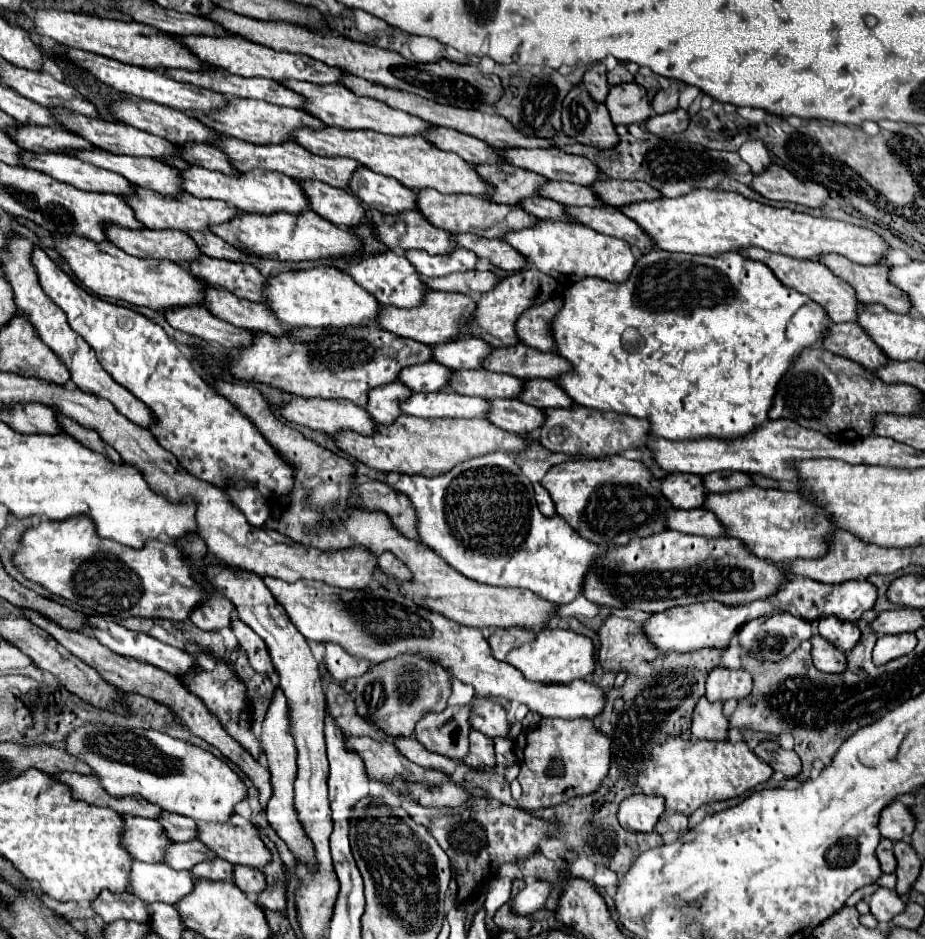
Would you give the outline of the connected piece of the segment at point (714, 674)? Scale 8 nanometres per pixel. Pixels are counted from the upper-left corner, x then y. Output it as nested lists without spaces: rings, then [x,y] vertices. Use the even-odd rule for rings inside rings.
[[[712,669],[706,681],[706,697],[708,701],[728,701],[728,699],[744,699],[752,693],[752,675],[748,671],[732,671],[732,669]]]

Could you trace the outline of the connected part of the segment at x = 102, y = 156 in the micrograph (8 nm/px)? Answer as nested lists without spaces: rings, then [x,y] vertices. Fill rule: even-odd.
[[[80,149],[80,151],[66,151],[66,153],[86,161],[86,163],[92,163],[100,169],[118,173],[138,187],[146,187],[146,189],[158,191],[162,195],[182,193],[180,171],[174,167],[168,167],[152,157],[124,157],[124,155],[106,153],[100,149]]]

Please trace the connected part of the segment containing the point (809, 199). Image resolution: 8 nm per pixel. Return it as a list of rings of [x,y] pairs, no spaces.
[[[770,163],[762,173],[756,173],[750,187],[766,199],[790,201],[806,207],[822,207],[828,191],[812,181],[798,181],[784,167]]]

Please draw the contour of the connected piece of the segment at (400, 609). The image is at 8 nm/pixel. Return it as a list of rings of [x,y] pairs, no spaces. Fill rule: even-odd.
[[[264,577],[264,583],[308,641],[334,641],[350,655],[372,663],[388,661],[400,653],[430,657],[448,669],[454,679],[472,685],[478,697],[504,697],[508,701],[518,701],[542,717],[594,719],[604,711],[606,693],[600,689],[600,685],[592,681],[572,681],[568,685],[540,685],[528,681],[516,667],[492,657],[492,649],[480,629],[464,627],[440,613],[424,609],[412,599],[404,597],[400,591],[378,587],[374,589],[372,601],[370,589],[346,591],[318,581],[302,579],[296,583],[286,583],[272,577]]]

